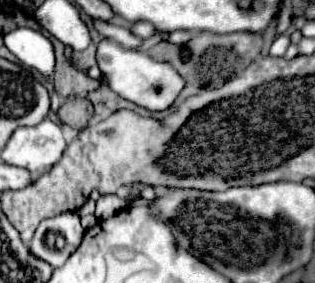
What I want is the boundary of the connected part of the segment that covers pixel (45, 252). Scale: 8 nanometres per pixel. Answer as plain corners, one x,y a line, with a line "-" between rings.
62,213
44,219
28,247
36,259
42,259
52,267
62,267
66,259
78,249
82,235
84,229
80,225
78,213

